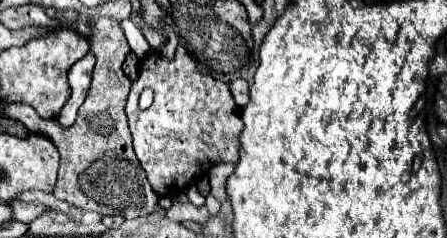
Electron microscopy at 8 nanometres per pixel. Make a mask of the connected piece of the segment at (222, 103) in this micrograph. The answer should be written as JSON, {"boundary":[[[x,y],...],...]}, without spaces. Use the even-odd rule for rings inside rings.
{"boundary":[[[177,46],[175,58],[167,60],[161,52],[151,50],[139,66],[139,78],[131,84],[131,92],[127,96],[125,114],[129,120],[129,130],[133,134],[133,148],[135,154],[151,182],[153,190],[159,196],[173,196],[185,192],[189,186],[197,182],[197,178],[217,162],[237,162],[237,136],[241,132],[241,118],[237,116],[233,96],[229,86],[221,80],[215,80],[209,74],[197,72],[193,58],[187,54],[185,46]],[[145,88],[153,88],[155,98],[147,110],[139,108],[139,94]]]}

